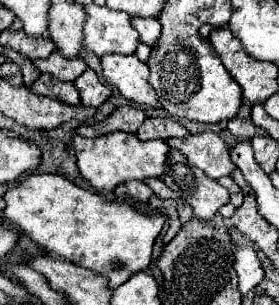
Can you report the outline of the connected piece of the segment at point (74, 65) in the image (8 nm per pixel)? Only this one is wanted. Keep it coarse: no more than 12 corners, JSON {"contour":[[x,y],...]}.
{"contour":[[55,50],[33,62],[59,80],[75,80],[87,68],[81,58],[65,58]]}

